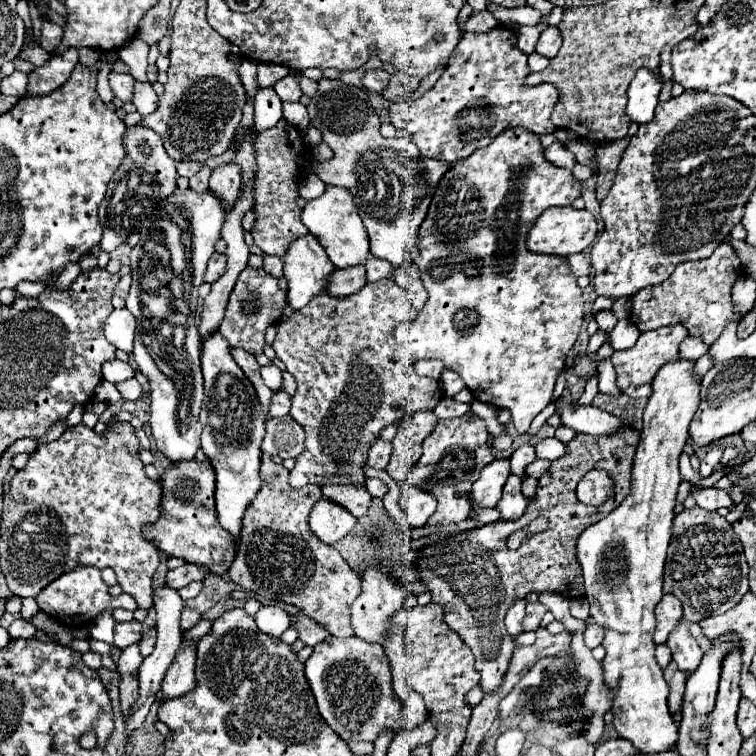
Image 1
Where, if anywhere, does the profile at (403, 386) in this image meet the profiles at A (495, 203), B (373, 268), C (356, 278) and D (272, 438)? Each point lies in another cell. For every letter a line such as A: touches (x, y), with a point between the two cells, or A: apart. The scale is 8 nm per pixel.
A: touches (402, 344)
B: touches (379, 280)
C: touches (345, 296)
D: touches (304, 432)

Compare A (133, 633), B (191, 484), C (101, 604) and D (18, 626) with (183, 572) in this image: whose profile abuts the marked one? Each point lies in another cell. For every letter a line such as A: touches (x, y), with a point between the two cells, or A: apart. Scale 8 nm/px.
A: apart
B: touches (199, 565)
C: apart
D: apart

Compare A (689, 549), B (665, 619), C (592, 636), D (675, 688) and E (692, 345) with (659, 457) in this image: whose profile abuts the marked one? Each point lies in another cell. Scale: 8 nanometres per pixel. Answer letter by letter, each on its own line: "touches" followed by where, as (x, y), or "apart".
A: touches (666, 553)
B: touches (655, 620)
C: touches (603, 630)
D: touches (668, 691)
E: touches (687, 358)

